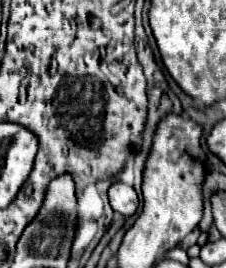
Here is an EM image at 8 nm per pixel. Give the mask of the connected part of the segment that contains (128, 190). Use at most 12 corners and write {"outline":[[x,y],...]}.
{"outline":[[113,182],[109,204],[123,216],[133,216],[139,198],[133,186]]}

